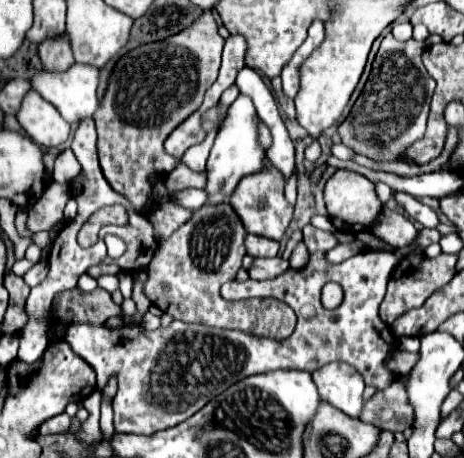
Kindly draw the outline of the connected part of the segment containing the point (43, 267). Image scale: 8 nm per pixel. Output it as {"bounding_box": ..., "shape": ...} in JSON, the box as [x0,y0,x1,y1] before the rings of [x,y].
{"bounding_box":[23,262,47,286],"shape":[[[39,262],[31,270],[25,272],[23,280],[25,280],[27,286],[37,286],[45,276],[47,276],[47,262]]]}

